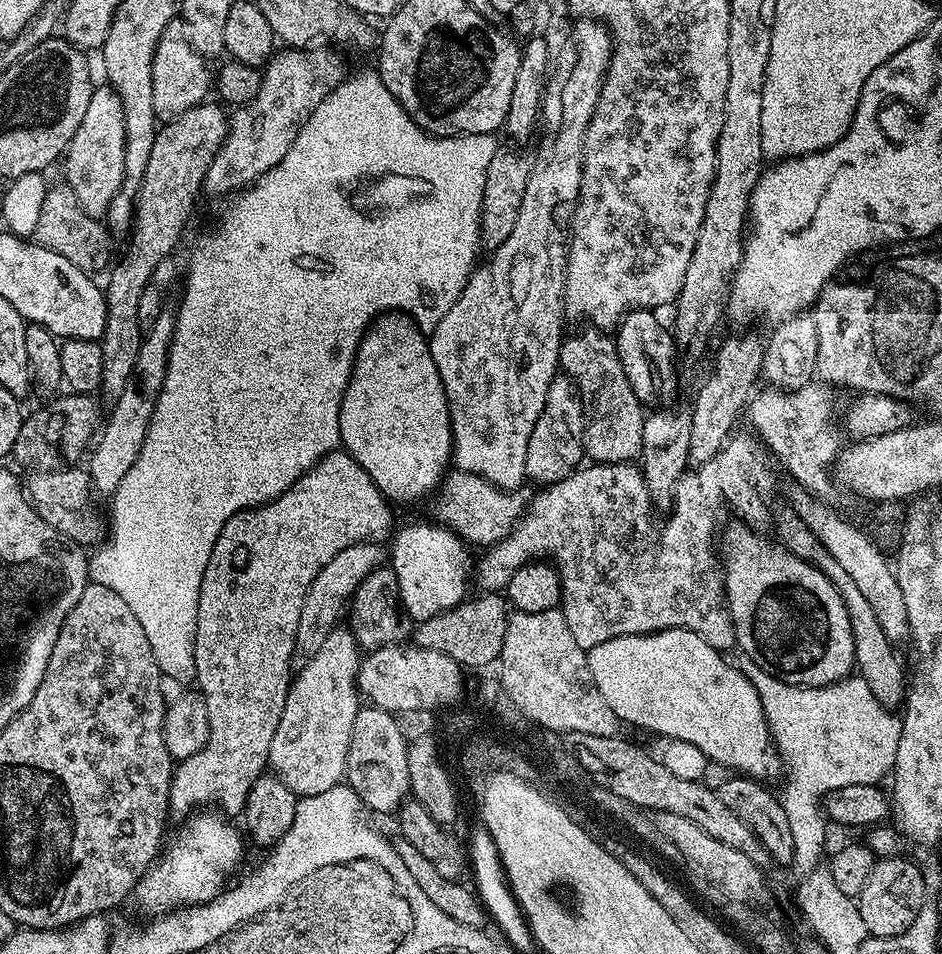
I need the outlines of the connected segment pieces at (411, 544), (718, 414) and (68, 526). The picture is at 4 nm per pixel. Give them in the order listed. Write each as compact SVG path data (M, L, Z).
M435 522L408 524L405 528L395 529L390 543L390 567L398 578L400 603L413 622L429 620L434 618L434 614L442 614L465 603L469 595L467 580L470 580L470 548L456 533Z
M732 336L720 346L714 360L714 368L701 386L690 411L690 454L688 465L700 467L717 456L733 433L733 426L749 403L753 386L761 377L765 341L754 336Z
M67 466L55 468L52 472L33 471L26 483L26 495L32 503L32 509L54 530L67 536L73 544L96 546L105 539L106 520L96 512L88 512L88 492L90 477L83 467Z

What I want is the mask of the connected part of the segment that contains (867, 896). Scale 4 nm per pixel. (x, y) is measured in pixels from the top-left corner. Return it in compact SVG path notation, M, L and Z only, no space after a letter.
M903 855L885 856L877 859L870 870L870 878L866 878L866 886L862 886L858 903L862 922L866 922L869 936L897 936L902 934L918 918L918 910L926 903L924 873L921 865L912 860L904 860Z

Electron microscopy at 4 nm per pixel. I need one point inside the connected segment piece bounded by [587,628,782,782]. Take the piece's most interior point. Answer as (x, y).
(671, 682)

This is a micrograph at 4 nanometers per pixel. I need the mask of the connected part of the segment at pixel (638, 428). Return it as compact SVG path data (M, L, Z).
M585 325L560 344L560 368L576 383L586 417L584 430L585 457L595 463L619 464L637 459L641 452L644 430L644 406L634 394L618 358L615 339L603 329Z

